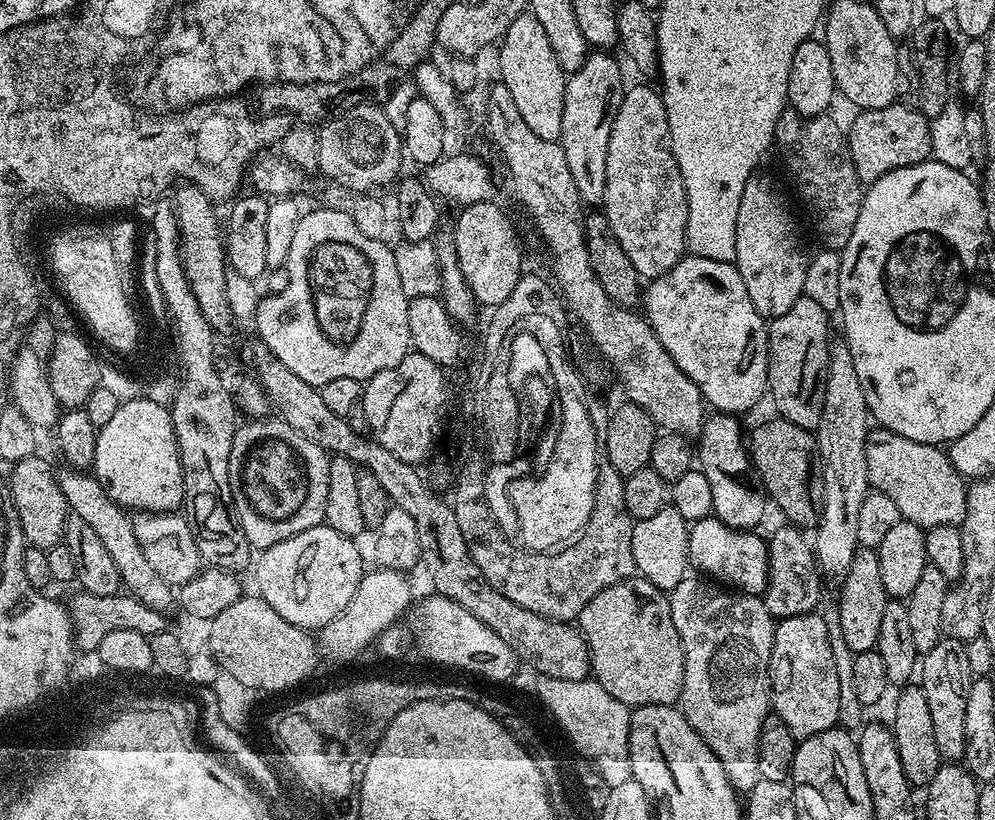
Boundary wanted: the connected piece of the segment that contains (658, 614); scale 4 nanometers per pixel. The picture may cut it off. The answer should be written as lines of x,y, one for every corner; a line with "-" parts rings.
637,574
594,594
578,617
578,627
586,638
592,659
591,675
604,687
606,694
614,694
614,698
629,709
651,704
675,705
684,689
684,651
668,602
669,597
658,586

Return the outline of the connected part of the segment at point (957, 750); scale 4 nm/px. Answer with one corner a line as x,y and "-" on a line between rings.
941,638
934,650
923,653
918,668
918,683
930,705
930,719
941,761
963,761
966,750
966,694
974,679
970,670
965,641

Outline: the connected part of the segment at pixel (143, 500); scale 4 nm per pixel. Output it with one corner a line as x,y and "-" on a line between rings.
148,400
121,403
118,414
97,431
91,471
108,497
125,510
176,512
184,502
184,479
171,411

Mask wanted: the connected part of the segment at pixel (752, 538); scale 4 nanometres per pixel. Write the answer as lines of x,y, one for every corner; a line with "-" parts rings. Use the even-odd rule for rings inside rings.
710,515
705,520
691,521
688,529
689,565
697,573
705,577
713,576
708,578
737,593
763,597
764,587
768,584
768,546
765,537
755,536
756,534
752,530
726,526
715,515

